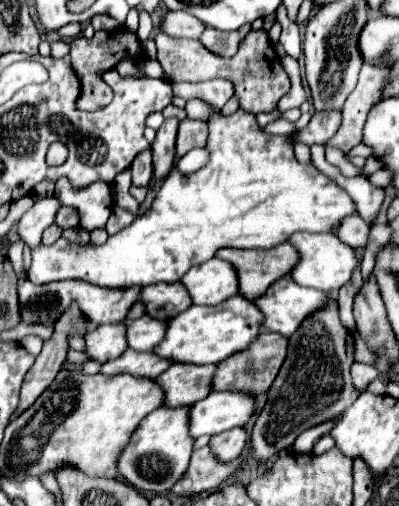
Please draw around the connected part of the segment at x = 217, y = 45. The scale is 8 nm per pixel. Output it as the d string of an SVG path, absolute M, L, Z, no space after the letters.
M208 26L208 28L204 30L204 36L200 36L200 42L202 42L212 54L230 58L230 56L236 54L238 44L240 44L240 40L246 36L248 30L250 30L250 26L242 26L240 30L234 30L234 32L222 32L222 30L216 30L216 28L210 28L210 26Z

